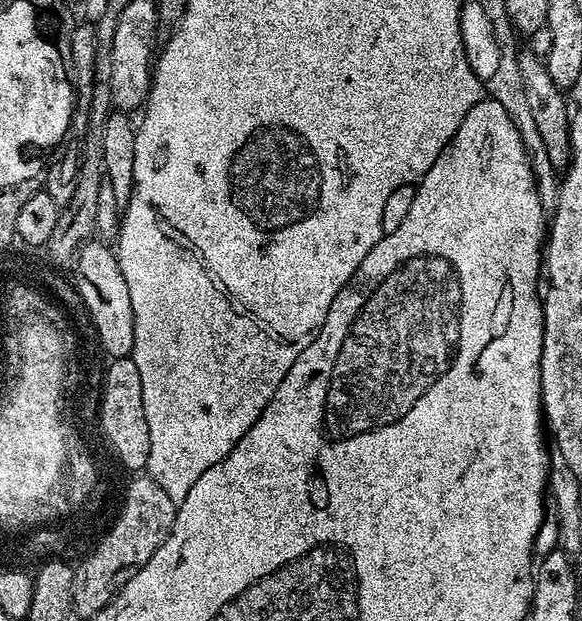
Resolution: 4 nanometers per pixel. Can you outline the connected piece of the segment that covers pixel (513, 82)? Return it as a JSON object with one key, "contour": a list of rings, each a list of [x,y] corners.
{"contour":[[[502,29],[498,33],[498,41],[502,41],[502,63],[494,65],[490,69],[490,79],[484,86],[485,92],[491,100],[494,100],[509,113],[509,117],[516,123],[517,130],[520,131],[522,142],[524,142],[526,151],[530,156],[530,168],[534,175],[534,184],[537,187],[537,198],[540,199],[542,211],[546,216],[553,216],[558,206],[558,173],[552,167],[552,161],[548,158],[547,148],[544,147],[544,141],[540,137],[540,131],[537,130],[536,121],[529,110],[528,99],[525,98],[523,76],[519,69],[519,48],[516,47],[516,31],[511,29]]]}

